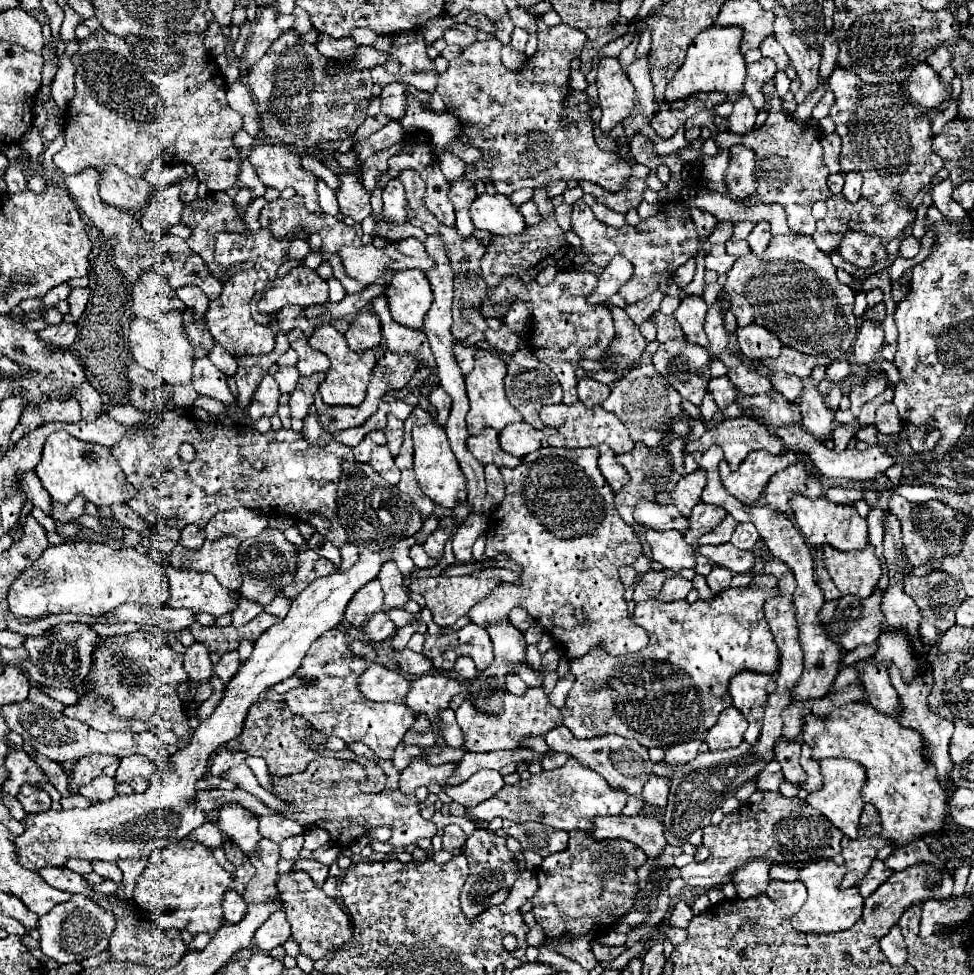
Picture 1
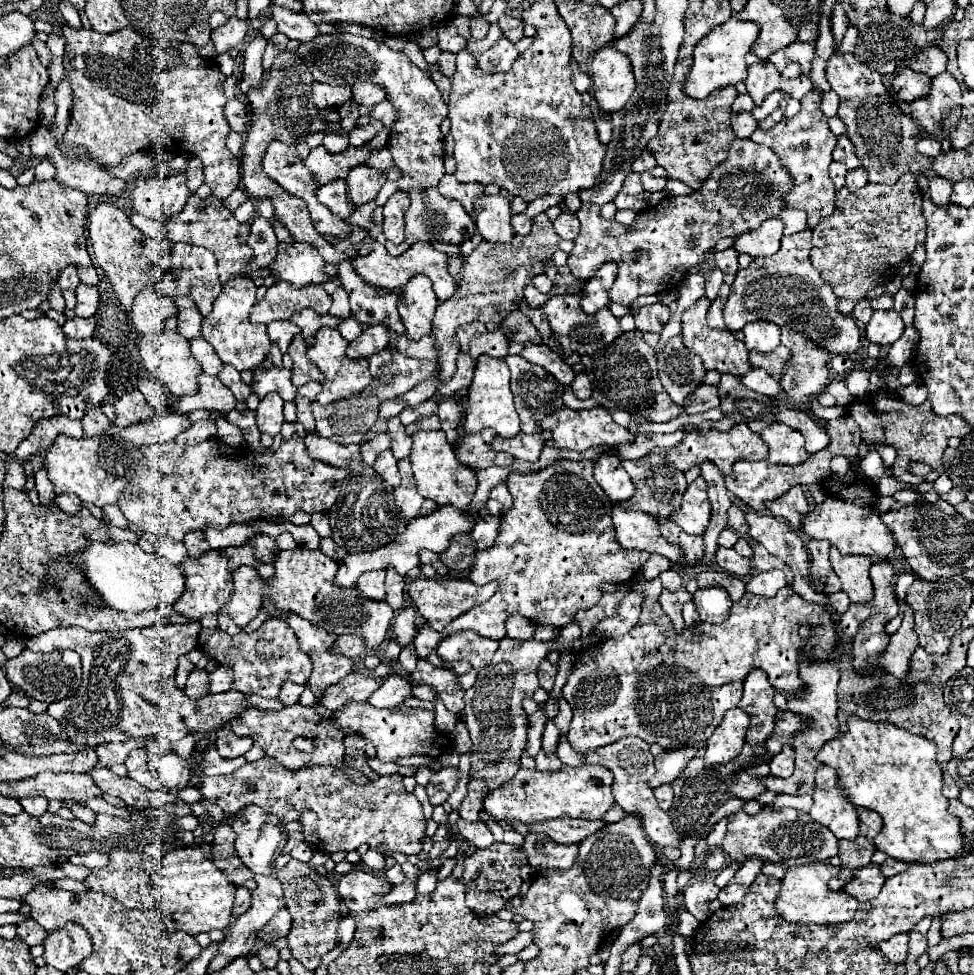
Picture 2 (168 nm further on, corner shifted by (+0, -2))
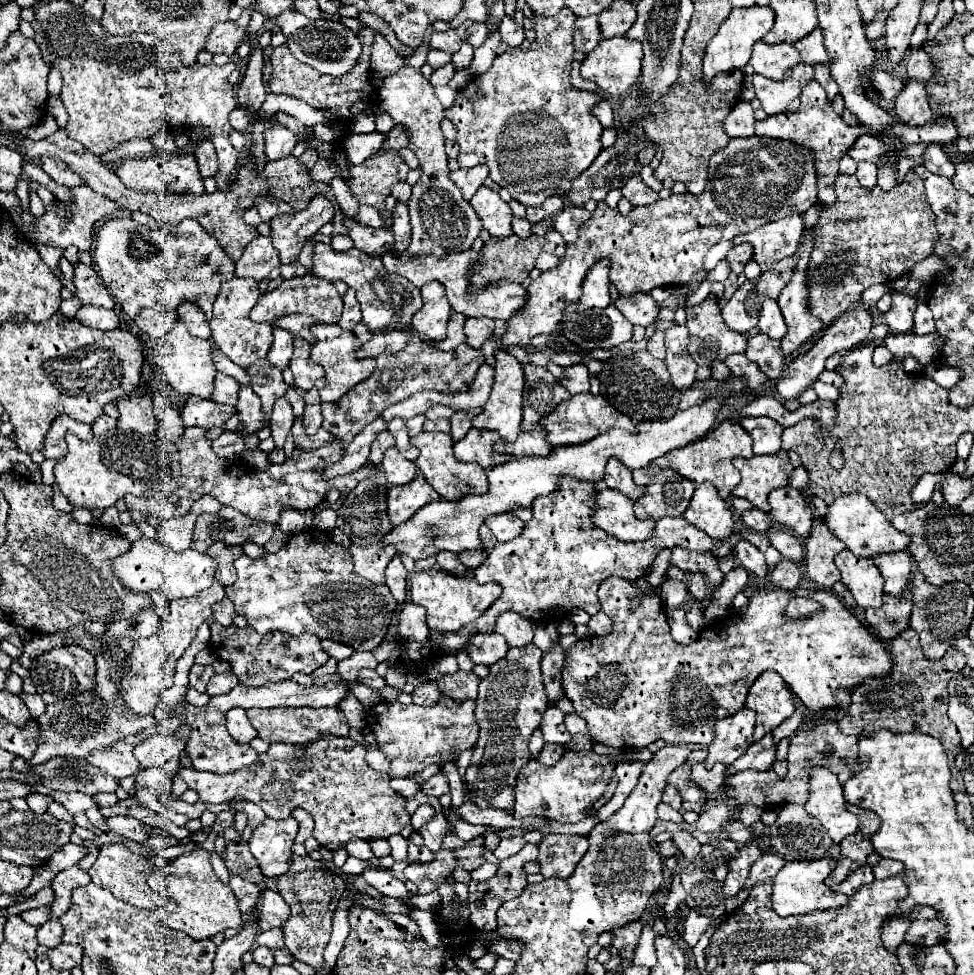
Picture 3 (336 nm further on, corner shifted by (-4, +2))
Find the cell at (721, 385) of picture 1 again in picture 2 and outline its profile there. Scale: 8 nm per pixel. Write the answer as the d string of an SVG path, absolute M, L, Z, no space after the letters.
M699 384L699 388L691 394L691 398L687 400L687 404L683 408L687 414L697 414L697 412L705 412L709 408L719 408L719 388Z

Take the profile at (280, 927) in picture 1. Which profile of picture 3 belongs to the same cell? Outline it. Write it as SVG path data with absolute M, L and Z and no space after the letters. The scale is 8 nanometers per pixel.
M261 890L259 894L259 926L261 930L271 930L275 926L281 926L289 918L289 906L275 890Z

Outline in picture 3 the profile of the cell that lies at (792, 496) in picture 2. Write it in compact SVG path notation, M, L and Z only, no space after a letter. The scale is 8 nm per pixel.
M791 486L773 490L769 494L769 504L771 504L771 516L775 518L775 522L791 528L803 538L811 534L813 514L811 514L809 504L801 498L799 490Z

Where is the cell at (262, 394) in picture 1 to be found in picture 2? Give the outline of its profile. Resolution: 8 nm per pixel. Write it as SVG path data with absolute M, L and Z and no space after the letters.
M267 394L257 406L257 426L261 432L277 436L283 424L283 400L279 396Z

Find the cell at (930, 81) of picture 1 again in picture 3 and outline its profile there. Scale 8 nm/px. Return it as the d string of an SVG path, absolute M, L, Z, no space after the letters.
M877 68L869 74L869 80L871 80L873 90L877 90L879 96L885 98L885 100L897 98L899 92L903 90L903 86L907 84L907 80L901 80L901 78L897 78L897 76L893 76L891 72L877 70Z

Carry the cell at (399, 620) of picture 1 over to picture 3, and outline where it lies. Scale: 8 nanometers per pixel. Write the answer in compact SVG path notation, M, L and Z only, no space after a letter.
M305 530L289 538L277 554L261 558L241 556L235 562L237 580L226 587L235 610L243 614L259 634L273 630L301 636L315 634L351 646L353 650L373 650L387 634L397 600L385 584L371 584L353 572L347 548L335 544L331 534Z

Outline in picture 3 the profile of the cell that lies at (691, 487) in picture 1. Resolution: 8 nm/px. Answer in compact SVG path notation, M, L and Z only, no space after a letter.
M703 482L697 486L683 518L691 522L695 528L707 532L713 540L729 538L735 526L731 508L727 506L725 500L719 498L711 482Z

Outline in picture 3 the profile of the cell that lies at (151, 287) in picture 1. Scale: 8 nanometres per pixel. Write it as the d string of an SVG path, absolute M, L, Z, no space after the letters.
M145 308L135 318L135 324L139 326L139 330L145 332L153 340L159 340L159 338L167 336L167 332L171 332L173 324L177 321L179 320L175 312L171 312L171 314L159 314L157 310L151 310L151 308Z

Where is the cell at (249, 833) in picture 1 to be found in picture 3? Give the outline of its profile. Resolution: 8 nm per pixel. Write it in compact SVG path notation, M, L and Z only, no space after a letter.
M267 818L249 840L253 856L261 864L261 874L267 878L277 878L285 874L291 866L291 846L297 836L295 818L271 820Z

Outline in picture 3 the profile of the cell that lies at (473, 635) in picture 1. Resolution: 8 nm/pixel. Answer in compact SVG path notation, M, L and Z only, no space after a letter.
M491 632L491 634L477 634L477 636L473 636L465 650L469 652L469 656L471 656L471 660L475 664L493 666L495 662L499 662L507 654L509 646L503 640L503 636Z

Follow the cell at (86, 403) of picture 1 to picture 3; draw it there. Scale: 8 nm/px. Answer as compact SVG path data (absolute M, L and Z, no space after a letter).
M101 414L95 422L93 422L93 434L95 436L99 436L99 434L103 434L105 430L109 430L109 428L113 428L115 426L115 418L111 418L111 416L107 416L107 414Z

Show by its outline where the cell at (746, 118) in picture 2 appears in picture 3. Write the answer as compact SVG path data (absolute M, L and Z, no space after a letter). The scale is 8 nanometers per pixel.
M739 100L729 112L729 116L725 118L723 128L729 138L749 138L753 136L753 124L755 124L755 118L753 118L751 104L745 100Z

